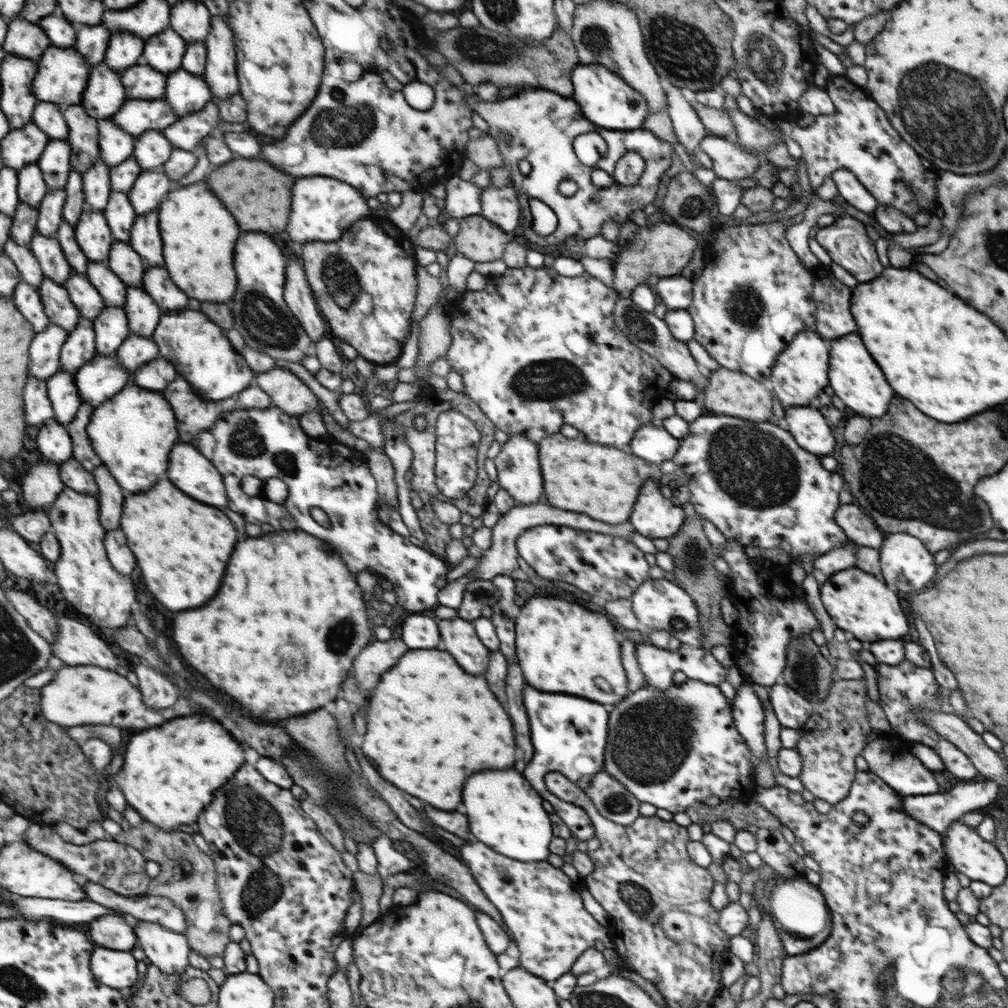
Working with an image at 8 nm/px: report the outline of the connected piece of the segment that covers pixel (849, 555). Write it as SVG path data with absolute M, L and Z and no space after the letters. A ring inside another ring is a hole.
M851 542L832 550L833 552L825 552L818 557L813 557L811 572L818 586L821 586L833 572L853 566L853 544Z

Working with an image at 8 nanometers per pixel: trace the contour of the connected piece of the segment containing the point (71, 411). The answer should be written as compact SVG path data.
M61 370L49 378L47 386L54 408L53 420L65 425L72 423L84 402L77 386L75 372Z

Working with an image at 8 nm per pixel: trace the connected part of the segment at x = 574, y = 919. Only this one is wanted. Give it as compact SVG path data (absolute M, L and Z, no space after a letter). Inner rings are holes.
M481 842L465 844L459 848L462 863L468 868L474 878L479 890L485 894L485 898L497 908L501 914L502 927L507 928L510 938L515 943L519 951L516 959L521 969L528 970L529 973L544 977L545 980L555 981L567 972L570 972L576 960L593 947L596 940L599 940L604 948L614 949L608 936L608 928L601 926L594 918L581 906L581 898L571 886L571 880L567 878L561 870L551 868L547 861L519 861L512 858L505 858L491 848L487 848Z

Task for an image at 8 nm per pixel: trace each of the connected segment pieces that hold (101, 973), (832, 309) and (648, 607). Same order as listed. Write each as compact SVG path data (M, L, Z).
M97 946L93 951L92 971L103 984L122 991L141 981L132 952Z
M818 263L809 273L814 277L813 298L816 307L817 334L830 340L855 332L853 318L849 316L849 302L854 291L834 278L828 266Z
M665 578L649 579L641 583L637 590L633 591L631 599L631 610L644 627L650 630L665 630L679 642L687 642L699 646L701 637L705 635L705 630L701 628L700 612L696 602L685 592L684 588L675 582L670 582Z

